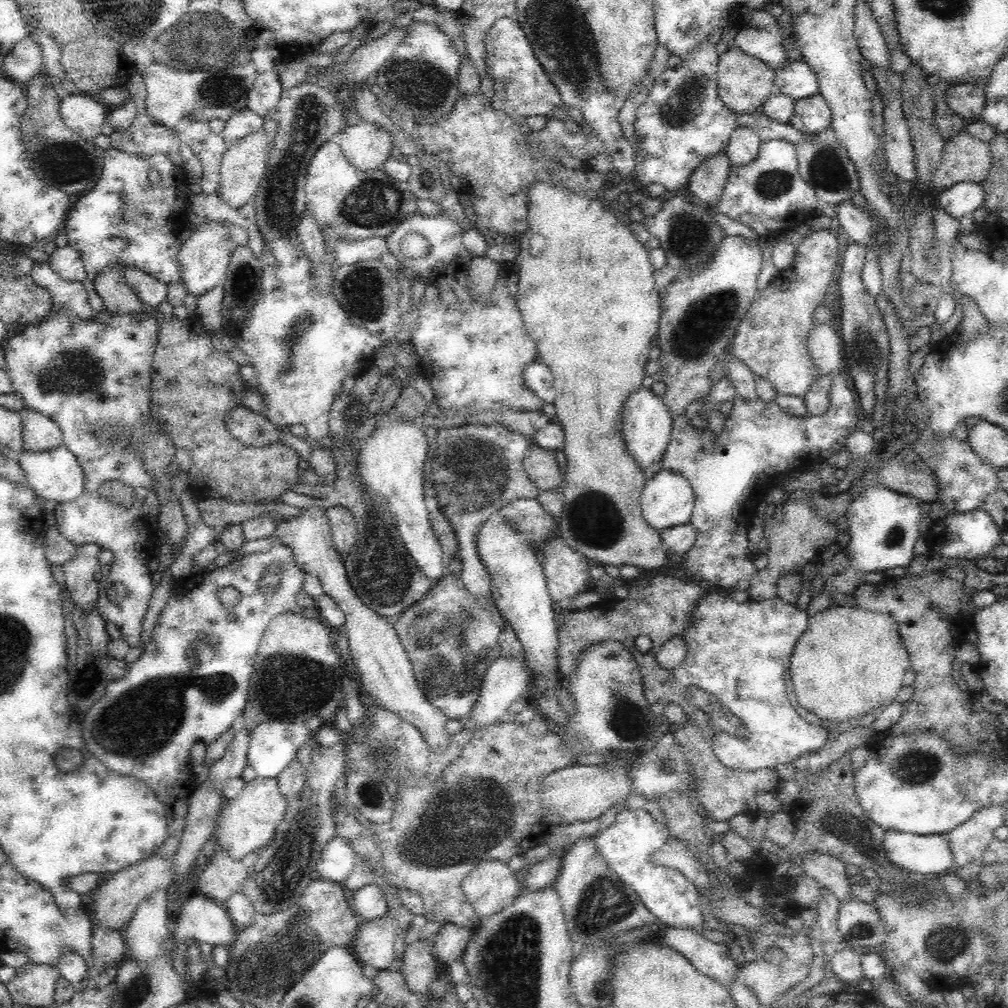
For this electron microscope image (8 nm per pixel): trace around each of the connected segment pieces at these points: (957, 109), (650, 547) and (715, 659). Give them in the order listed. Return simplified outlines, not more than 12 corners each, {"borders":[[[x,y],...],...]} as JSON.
{"borders":[[[950,84],[944,101],[966,123],[978,121],[984,88]],[[537,182],[515,300],[564,429],[557,534],[660,568],[621,430],[662,315],[650,245]],[[710,592],[677,686],[698,686],[749,735],[718,730],[730,770],[792,763],[830,722],[790,706],[784,672],[808,615]]]}

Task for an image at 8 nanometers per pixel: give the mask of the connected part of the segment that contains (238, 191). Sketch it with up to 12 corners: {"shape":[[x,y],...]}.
{"shape":[[263,128],[223,154],[217,194],[232,208],[252,200],[273,142]]}

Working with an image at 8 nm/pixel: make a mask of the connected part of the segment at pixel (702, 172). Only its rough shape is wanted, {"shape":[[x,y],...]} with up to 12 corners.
{"shape":[[711,154],[690,175],[686,192],[716,205],[731,162]]}

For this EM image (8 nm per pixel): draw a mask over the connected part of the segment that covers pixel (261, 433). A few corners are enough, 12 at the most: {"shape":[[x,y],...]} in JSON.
{"shape":[[239,405],[224,418],[245,446],[280,441],[265,416]]}

